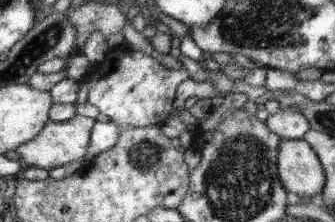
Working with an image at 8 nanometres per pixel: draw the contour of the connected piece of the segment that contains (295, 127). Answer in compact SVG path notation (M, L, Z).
M294 108L281 109L270 114L265 121L272 133L282 139L303 139L304 134L310 131L310 122Z

